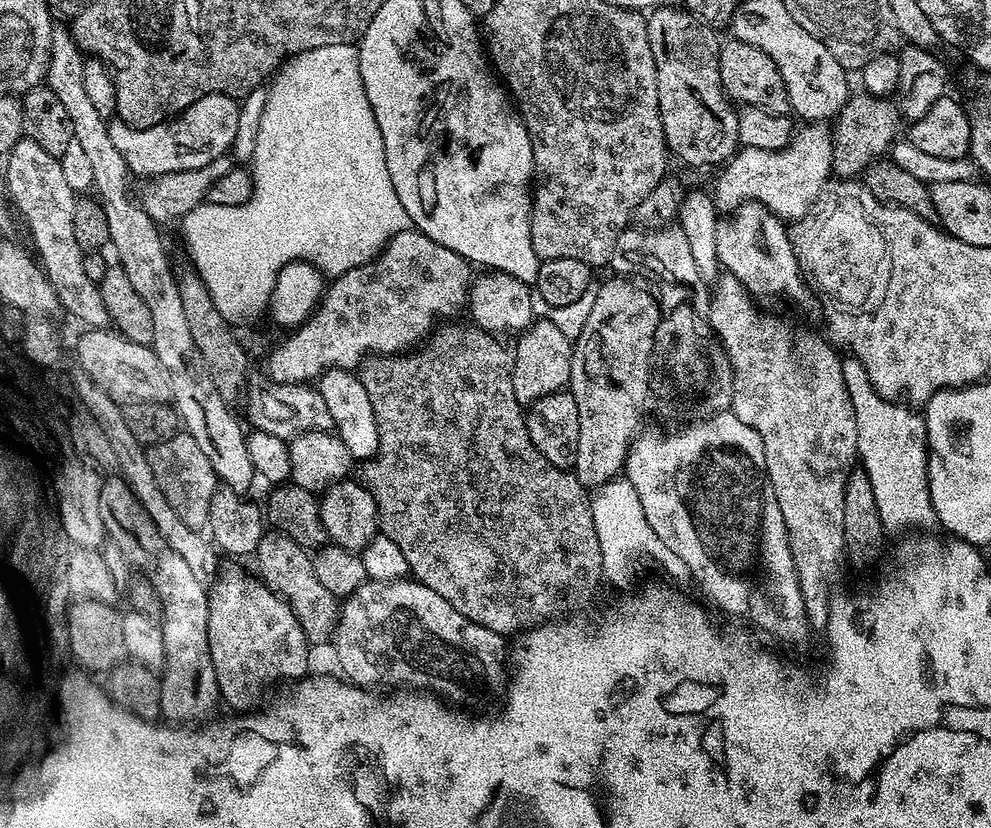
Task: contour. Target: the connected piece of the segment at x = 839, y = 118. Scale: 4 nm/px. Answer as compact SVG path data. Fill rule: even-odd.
M865 90L858 92L857 96L856 93L849 95L848 101L834 117L834 123L830 128L832 170L840 178L859 177L869 166L881 159L897 139L896 127L902 124L900 109L891 99L872 96Z

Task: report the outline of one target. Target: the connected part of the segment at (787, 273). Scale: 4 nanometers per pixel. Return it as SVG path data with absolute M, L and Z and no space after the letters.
M755 202L741 204L735 209L732 218L732 228L718 227L718 258L721 269L727 275L738 278L748 295L757 301L768 300L771 296L785 296L796 304L811 305L814 300L812 290L805 284L804 275L794 258L789 229L778 226L776 217L763 204Z

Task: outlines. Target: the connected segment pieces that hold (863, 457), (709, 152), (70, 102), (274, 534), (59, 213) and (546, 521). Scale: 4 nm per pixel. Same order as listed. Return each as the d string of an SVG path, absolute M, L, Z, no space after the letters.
M851 354L842 359L842 378L852 399L858 426L856 455L874 490L882 528L924 528L928 523L931 525L936 515L930 502L928 431L923 415L907 403L886 400L878 395L868 377L866 366Z
M680 6L653 8L647 17L647 22L650 50L654 54L658 74L660 121L664 127L664 141L668 143L669 153L692 168L708 168L711 164L723 165L736 155L740 139L737 109L724 93L722 78L718 74L722 40L721 37L716 37L719 36L717 29L703 24L697 16L693 16L691 12Z
M60 26L53 27L52 53L48 63L46 83L49 88L52 88L58 94L58 98L61 99L62 104L69 111L70 120L74 122L73 141L76 141L86 150L91 159L91 165L94 166L92 188L95 191L100 191L98 199L106 210L106 220L110 226L108 238L111 247L116 247L116 252L120 255L119 267L126 270L126 276L130 278L130 282L136 287L138 294L142 294L146 306L150 306L150 316L154 318L154 338L150 346L158 354L162 366L166 366L166 370L170 370L174 407L182 417L182 424L187 435L192 436L194 442L198 442L198 446L202 446L202 454L206 454L206 458L210 458L210 466L214 466L217 477L233 491L248 494L248 491L252 488L252 480L257 479L257 474L254 462L250 460L245 429L240 429L240 424L236 421L235 414L232 413L235 411L222 398L222 394L218 392L218 386L214 384L210 366L206 364L206 358L202 356L202 350L198 350L198 342L194 342L194 334L190 334L190 321L186 319L186 309L182 307L182 294L180 293L178 276L175 271L172 273L172 264L168 261L168 252L164 249L163 238L160 237L161 225L146 214L146 210L143 209L139 199L133 193L132 196L128 193L128 179L130 179L128 163L126 158L122 158L122 154L118 154L114 142L110 142L109 121L102 114L98 114L98 109L94 107L89 96L86 95L86 85L82 79L84 62L85 57L80 49L76 47L73 33L69 29L67 32L66 29L60 28Z
M268 530L256 547L255 560L256 568L260 571L257 572L259 579L291 606L308 638L309 645L324 644L327 640L329 643L336 635L342 604L334 594L330 594L330 590L326 590L326 586L322 586L318 574L314 574L313 557L309 549L298 546L298 542L294 542L294 538L290 538L285 532Z
M23 138L6 155L8 161L9 195L13 203L26 216L29 228L38 244L38 260L52 283L65 297L72 299L76 312L88 326L104 326L109 323L110 313L98 284L90 280L84 265L85 249L80 247L74 234L74 206L78 194L70 188L60 160L44 150L38 142Z
M448 322L444 324L445 328L437 327L431 337L433 340L427 341L428 348L412 351L408 360L400 360L395 354L372 354L360 365L358 375L362 386L366 386L366 394L370 394L370 406L374 406L380 438L378 455L363 465L362 483L374 498L383 535L389 536L398 545L398 550L406 554L409 573L421 584L430 586L434 594L442 594L442 598L446 598L446 602L450 602L458 614L470 618L470 622L486 626L486 630L494 630L508 638L559 617L567 604L576 604L580 596L590 595L596 583L602 580L602 546L598 546L598 533L594 531L589 489L578 482L575 471L546 462L530 438L525 409L514 394L513 353L509 349L507 352L493 333L476 327L475 323L458 323Z

